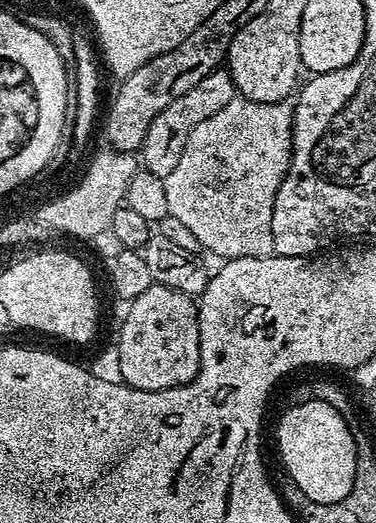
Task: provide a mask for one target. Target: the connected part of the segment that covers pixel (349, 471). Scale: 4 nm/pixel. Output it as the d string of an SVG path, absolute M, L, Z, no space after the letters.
M306 399L304 403L289 405L277 423L277 451L286 473L310 504L338 503L351 493L357 468L353 427L330 403Z

